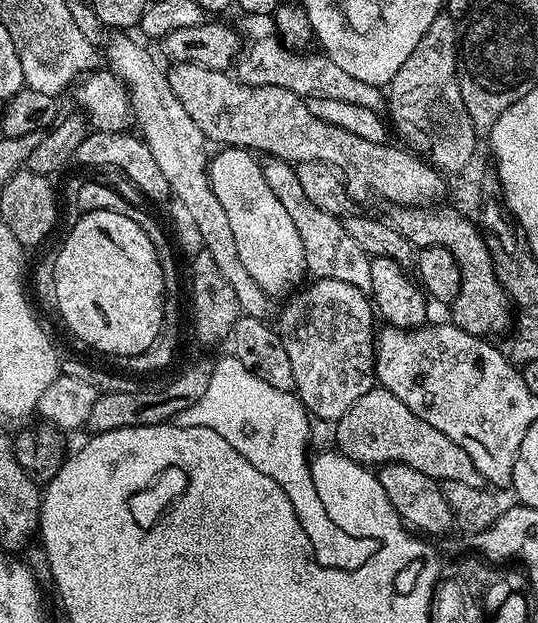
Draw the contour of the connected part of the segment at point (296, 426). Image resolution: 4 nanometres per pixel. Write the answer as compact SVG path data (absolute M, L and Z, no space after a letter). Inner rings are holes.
M225 354L213 363L206 394L202 394L194 406L174 417L178 426L202 426L214 430L214 434L222 434L222 438L226 438L226 442L230 442L254 470L262 470L266 478L274 478L274 482L286 490L286 498L290 498L290 506L294 506L294 514L298 514L298 522L306 538L310 538L312 552L319 564L338 570L358 570L358 566L370 562L377 543L346 533L330 520L311 477L308 420L310 413L295 391L274 390L270 382L262 382L262 378L246 370L246 366L231 354Z

